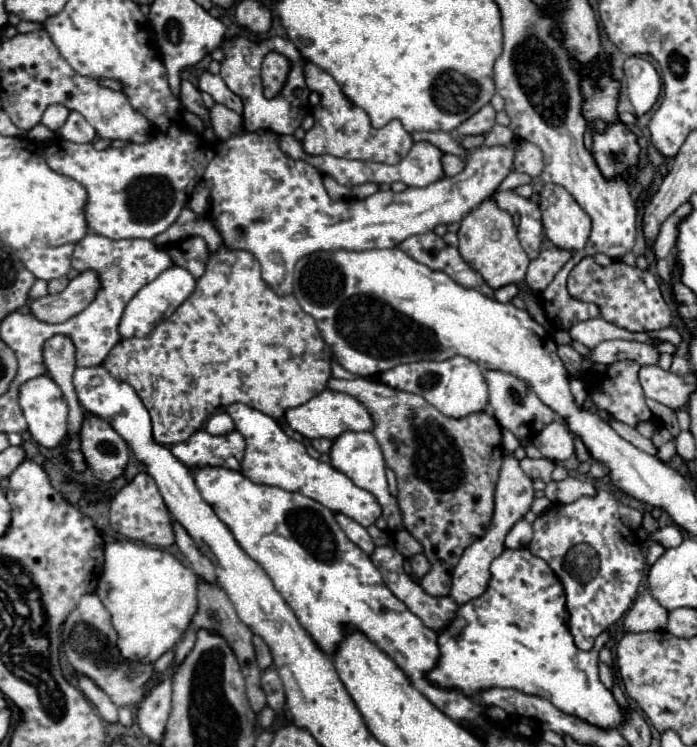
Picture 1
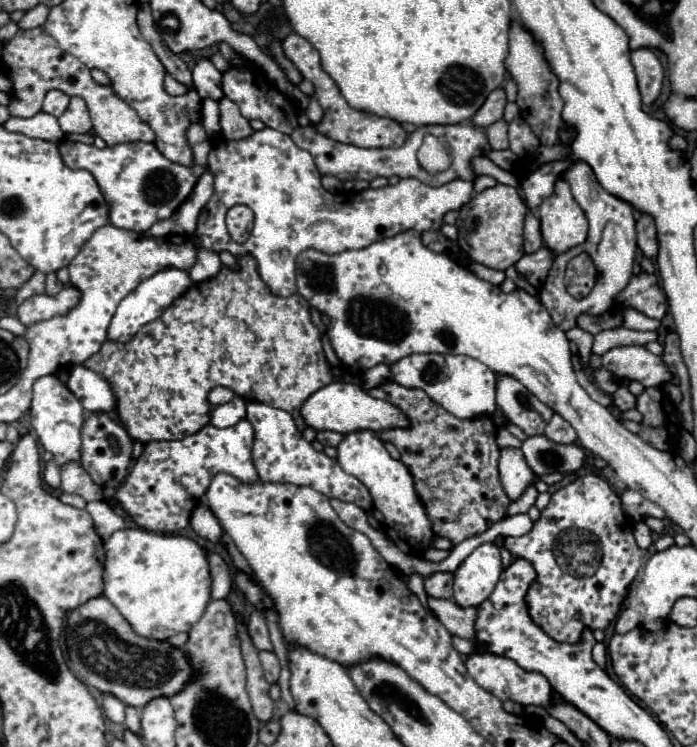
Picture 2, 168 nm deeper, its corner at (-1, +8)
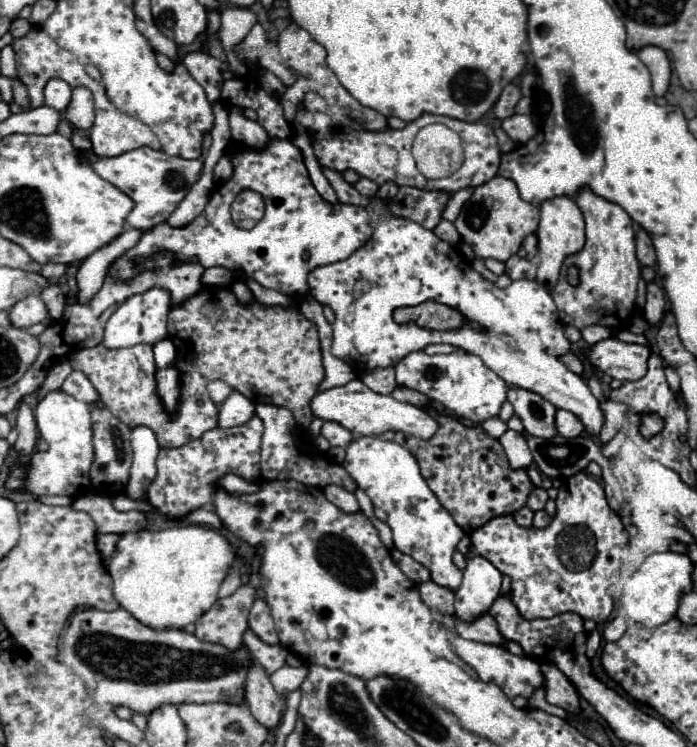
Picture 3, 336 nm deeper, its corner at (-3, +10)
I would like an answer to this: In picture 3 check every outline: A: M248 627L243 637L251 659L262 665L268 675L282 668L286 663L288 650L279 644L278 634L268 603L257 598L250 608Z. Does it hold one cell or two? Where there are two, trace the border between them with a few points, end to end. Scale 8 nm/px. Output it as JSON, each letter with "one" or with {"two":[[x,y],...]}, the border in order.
{"A":{"two":[[248,629],[251,629],[266,643],[278,643]]}}

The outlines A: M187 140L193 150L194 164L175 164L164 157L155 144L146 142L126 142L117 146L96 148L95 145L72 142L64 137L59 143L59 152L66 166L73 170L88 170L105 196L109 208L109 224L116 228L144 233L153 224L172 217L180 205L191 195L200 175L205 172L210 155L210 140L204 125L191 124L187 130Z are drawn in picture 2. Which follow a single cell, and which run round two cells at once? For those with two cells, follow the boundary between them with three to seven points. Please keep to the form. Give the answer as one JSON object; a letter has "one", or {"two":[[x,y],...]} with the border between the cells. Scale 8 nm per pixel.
{"A":"one"}

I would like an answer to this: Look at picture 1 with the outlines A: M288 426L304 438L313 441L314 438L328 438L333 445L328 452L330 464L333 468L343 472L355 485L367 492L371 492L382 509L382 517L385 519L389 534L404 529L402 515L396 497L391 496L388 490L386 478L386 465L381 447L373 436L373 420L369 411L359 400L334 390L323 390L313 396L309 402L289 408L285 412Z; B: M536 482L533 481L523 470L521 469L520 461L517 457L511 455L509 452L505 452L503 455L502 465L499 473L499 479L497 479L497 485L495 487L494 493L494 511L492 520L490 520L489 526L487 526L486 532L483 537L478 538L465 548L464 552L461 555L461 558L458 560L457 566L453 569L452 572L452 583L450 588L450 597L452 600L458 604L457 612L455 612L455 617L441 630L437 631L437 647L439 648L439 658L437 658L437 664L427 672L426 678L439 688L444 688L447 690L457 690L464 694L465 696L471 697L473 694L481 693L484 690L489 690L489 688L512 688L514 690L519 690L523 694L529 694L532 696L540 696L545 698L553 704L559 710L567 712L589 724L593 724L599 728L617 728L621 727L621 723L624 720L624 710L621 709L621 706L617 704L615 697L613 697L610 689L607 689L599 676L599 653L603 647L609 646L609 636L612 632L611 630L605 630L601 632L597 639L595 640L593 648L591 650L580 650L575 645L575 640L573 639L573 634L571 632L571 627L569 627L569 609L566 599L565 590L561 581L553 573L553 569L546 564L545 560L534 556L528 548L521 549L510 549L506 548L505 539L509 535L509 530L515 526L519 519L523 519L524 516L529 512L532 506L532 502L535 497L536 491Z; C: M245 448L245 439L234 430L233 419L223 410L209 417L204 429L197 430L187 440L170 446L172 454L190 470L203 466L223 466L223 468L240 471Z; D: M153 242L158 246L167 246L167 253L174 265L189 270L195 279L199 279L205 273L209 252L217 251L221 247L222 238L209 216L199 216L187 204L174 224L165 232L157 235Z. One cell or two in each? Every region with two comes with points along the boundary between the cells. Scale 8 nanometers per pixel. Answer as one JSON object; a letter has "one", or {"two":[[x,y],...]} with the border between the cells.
{"A":{"two":[[371,431],[347,429],[332,440]]},"B":{"two":[[505,546],[489,565],[490,576],[484,590],[476,597],[458,605]]},"C":{"two":[[204,429],[214,434],[224,434],[233,430]]},"D":{"two":[[167,246],[185,237],[199,235],[210,250]]}}

